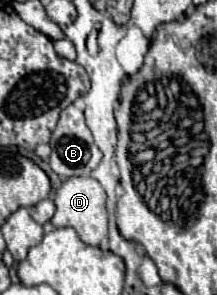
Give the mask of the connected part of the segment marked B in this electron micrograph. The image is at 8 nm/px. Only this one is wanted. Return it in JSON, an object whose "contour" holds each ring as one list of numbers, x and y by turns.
{"contour":[[67,106,61,116,59,116,59,122,57,122,57,128,53,130,51,134,51,140,49,140,49,146,51,146,51,158,49,158,49,166,53,168,53,172,57,172,59,176,89,176,91,170,97,168,97,164,101,162,103,154,101,150,97,148,97,144,93,142,93,136,91,136,91,130,87,128,85,124,85,116,79,108,75,106]]}

